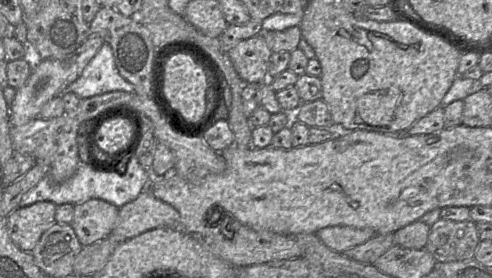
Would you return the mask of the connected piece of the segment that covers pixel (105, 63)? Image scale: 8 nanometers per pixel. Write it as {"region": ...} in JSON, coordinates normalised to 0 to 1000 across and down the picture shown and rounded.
{"region":[[[211,155],[138,324],[175,356],[228,327],[274,331],[270,302],[242,263],[226,165]]]}

